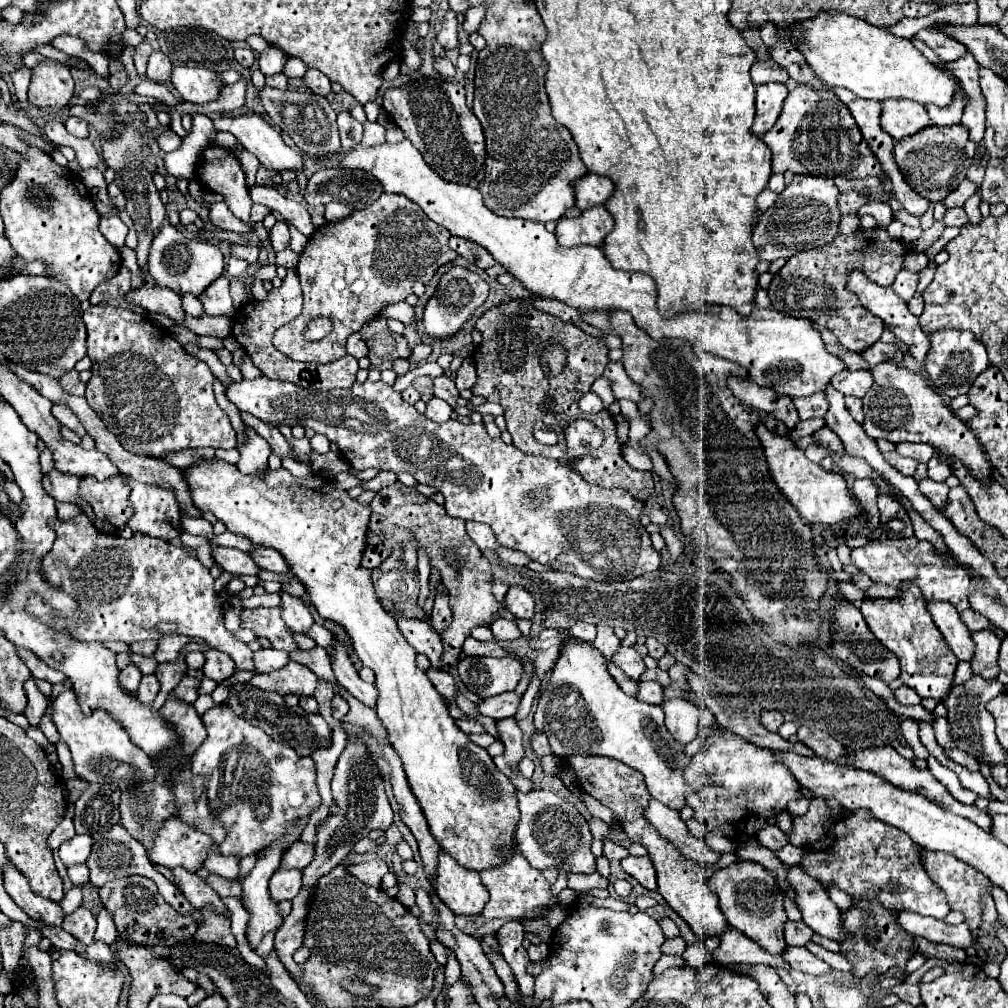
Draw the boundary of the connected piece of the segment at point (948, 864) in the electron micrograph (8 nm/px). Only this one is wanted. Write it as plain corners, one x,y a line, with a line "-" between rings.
921,850
921,860
925,872
931,876
931,880
947,894
947,902
951,910
961,910
965,914
965,922
971,928
979,928
983,908
981,908
981,898
985,892
991,892
993,884
987,880
977,868
971,868
967,862
961,862
959,858
947,854
947,852
931,852
931,850

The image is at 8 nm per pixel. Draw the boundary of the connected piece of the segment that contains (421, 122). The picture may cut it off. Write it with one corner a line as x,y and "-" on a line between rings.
429,78
389,88
383,94
383,110
405,132
425,162
445,180
469,184
485,164
485,136
477,116
465,104
465,86
455,80

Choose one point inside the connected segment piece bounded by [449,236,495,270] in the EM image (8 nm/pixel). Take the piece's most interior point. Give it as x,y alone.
472,252

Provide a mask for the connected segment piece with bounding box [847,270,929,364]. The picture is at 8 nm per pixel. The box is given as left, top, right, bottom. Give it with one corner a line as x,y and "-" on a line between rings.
853,270
853,272
849,274
847,290
853,292
853,294
861,300
861,304
863,304
871,314
879,316
879,318
887,324
887,328
891,328
891,332
893,332
897,338
901,338
901,340
909,346
909,352
913,354
913,358
915,358
917,362
925,364
925,356
927,356
927,350
929,350
929,338
927,338
927,334
919,328
917,316
913,316
913,314
909,312
907,302
905,302
903,298
899,298
891,286
879,286
879,284
875,284
875,282
867,280
867,276
865,276
863,272

